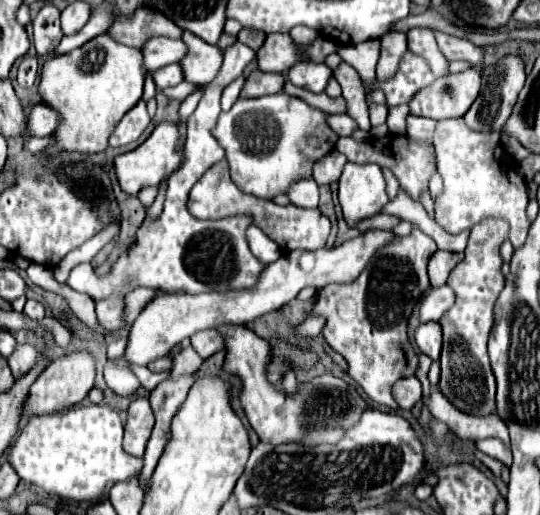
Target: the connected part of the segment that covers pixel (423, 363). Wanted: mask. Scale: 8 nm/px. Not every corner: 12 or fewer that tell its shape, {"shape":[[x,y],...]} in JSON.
{"shape":[[418,354],[416,378],[422,382],[424,394],[430,392],[428,368],[432,360]]}

